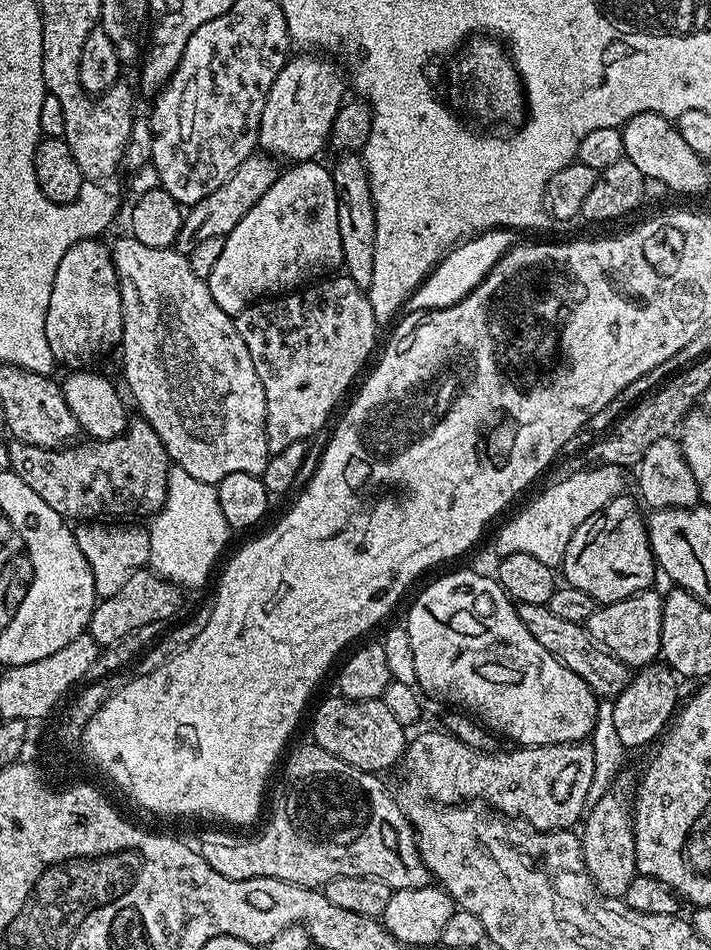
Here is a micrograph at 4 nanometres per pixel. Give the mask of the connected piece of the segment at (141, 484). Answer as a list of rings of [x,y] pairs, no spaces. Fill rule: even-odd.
[[[132,418],[128,421],[128,428],[123,436],[110,438],[109,440],[85,439],[85,444],[72,442],[67,446],[58,448],[43,448],[27,444],[21,440],[8,440],[10,450],[9,469],[46,506],[58,510],[58,514],[72,522],[99,521],[101,518],[132,518],[135,512],[148,512],[155,514],[166,502],[166,490],[168,489],[168,470],[170,461],[168,451],[162,446],[162,438],[143,418]]]

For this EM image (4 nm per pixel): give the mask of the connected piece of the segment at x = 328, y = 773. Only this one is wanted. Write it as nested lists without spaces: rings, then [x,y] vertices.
[[[307,742],[301,748],[296,748],[292,753],[287,753],[286,759],[283,761],[282,767],[279,769],[280,781],[275,784],[270,792],[270,804],[272,800],[272,813],[268,816],[268,825],[261,830],[257,836],[235,836],[232,832],[204,832],[200,836],[200,844],[198,843],[198,851],[200,857],[206,862],[210,862],[210,866],[214,866],[214,870],[218,870],[218,874],[226,874],[226,878],[238,878],[239,880],[249,880],[250,878],[278,878],[285,880],[291,884],[297,884],[303,888],[319,889],[325,884],[329,884],[334,878],[342,878],[343,876],[373,876],[376,880],[386,882],[393,888],[427,888],[430,884],[430,873],[424,860],[420,856],[420,847],[416,844],[416,829],[408,822],[408,813],[394,797],[388,793],[386,785],[380,781],[381,777],[374,772],[363,772],[358,770],[358,766],[350,766],[350,762],[342,762],[342,758],[334,758],[334,754],[330,754],[326,750],[322,750],[322,746],[318,746],[315,742]]]

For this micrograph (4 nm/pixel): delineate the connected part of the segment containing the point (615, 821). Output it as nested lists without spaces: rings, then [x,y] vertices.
[[[621,771],[614,783],[606,790],[606,794],[602,794],[602,798],[598,798],[598,802],[587,809],[578,832],[582,858],[596,887],[604,895],[617,898],[622,898],[626,894],[630,882],[638,874],[632,829],[634,793],[638,787],[638,776],[637,773],[628,771]]]

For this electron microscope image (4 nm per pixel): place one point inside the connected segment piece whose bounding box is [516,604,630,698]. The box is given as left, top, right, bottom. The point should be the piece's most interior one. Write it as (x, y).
(571, 643)

